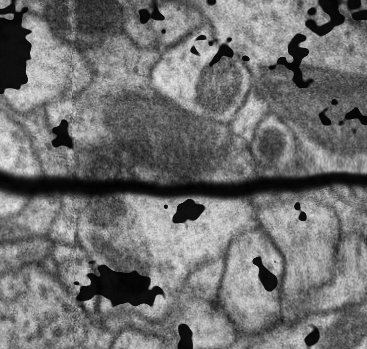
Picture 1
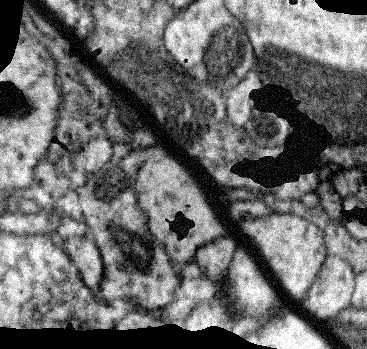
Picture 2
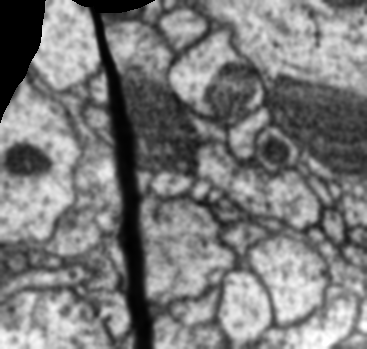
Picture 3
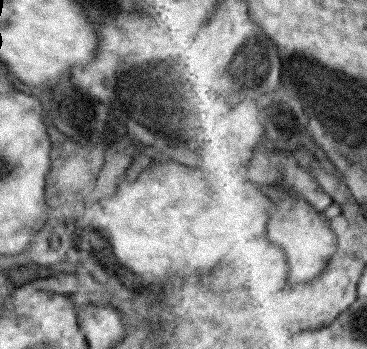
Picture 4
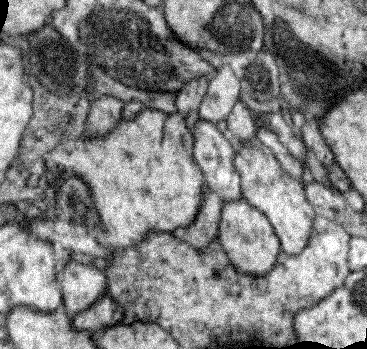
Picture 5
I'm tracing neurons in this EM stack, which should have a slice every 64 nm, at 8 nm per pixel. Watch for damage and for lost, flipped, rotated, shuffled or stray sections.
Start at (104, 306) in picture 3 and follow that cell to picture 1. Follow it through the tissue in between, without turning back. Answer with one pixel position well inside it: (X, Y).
(77, 275)

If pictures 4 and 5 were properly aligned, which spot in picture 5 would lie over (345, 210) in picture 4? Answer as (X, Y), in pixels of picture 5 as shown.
(317, 178)

